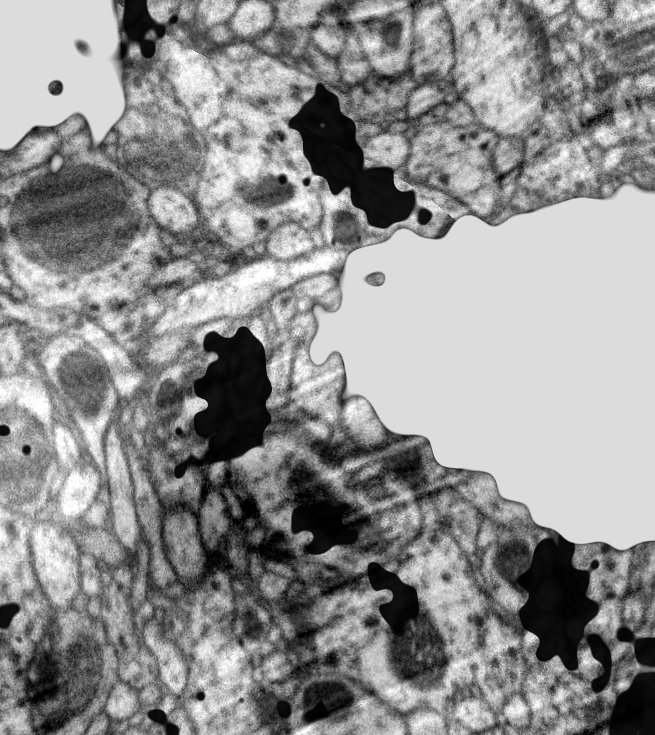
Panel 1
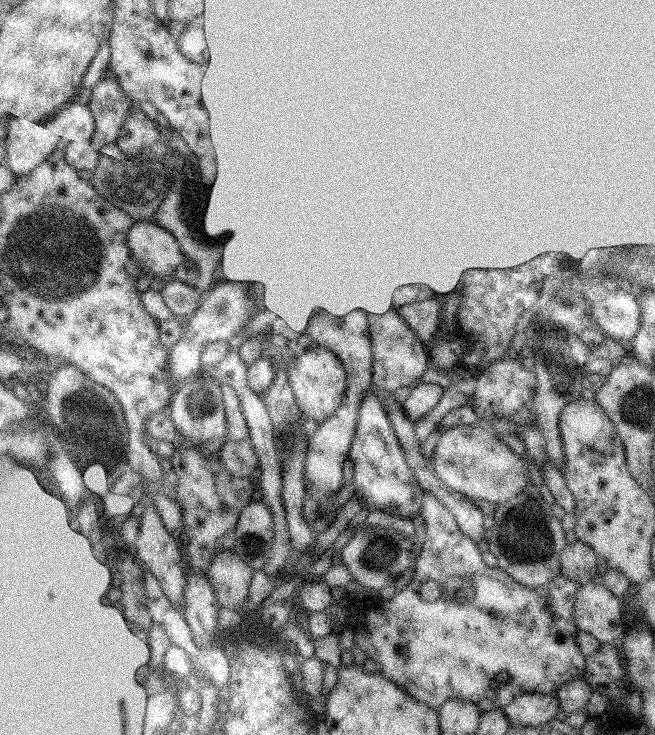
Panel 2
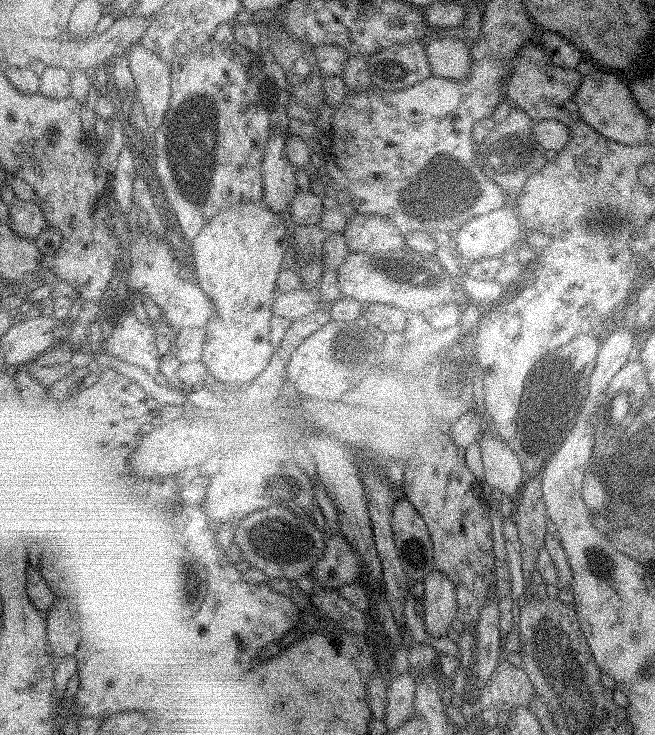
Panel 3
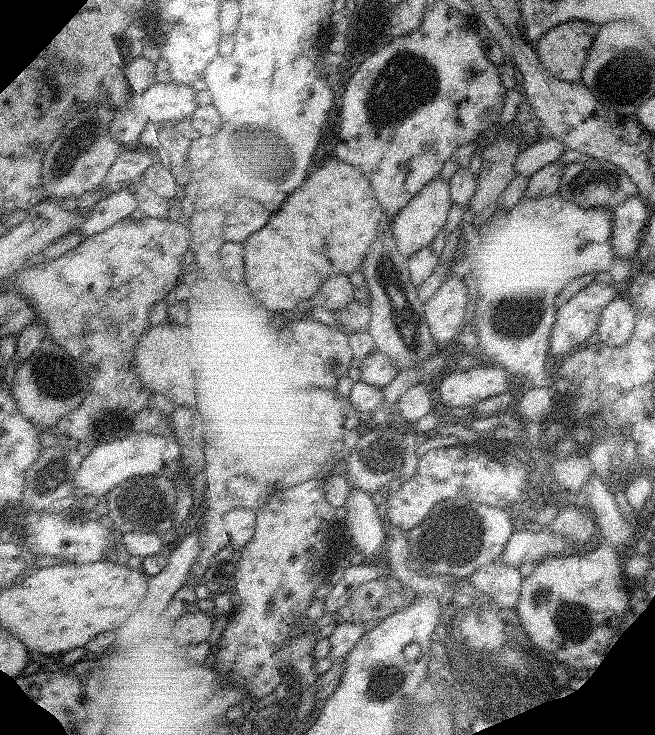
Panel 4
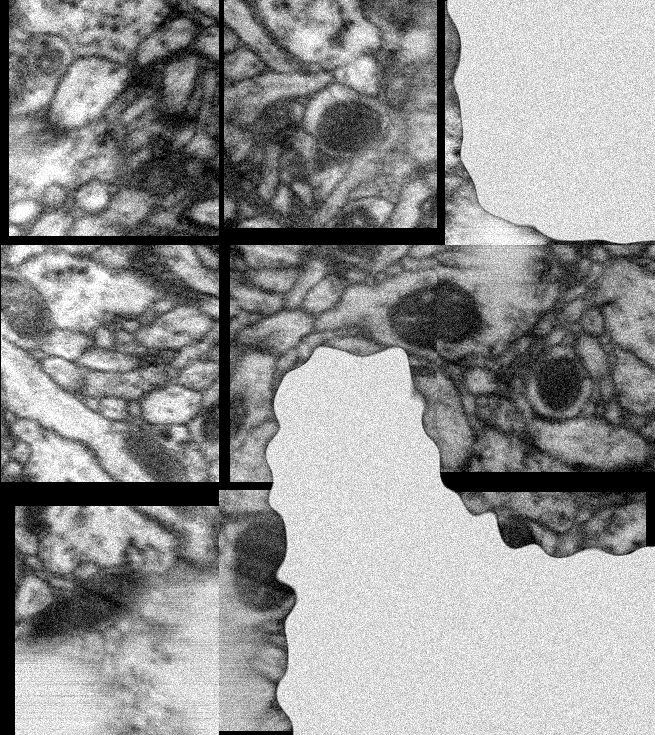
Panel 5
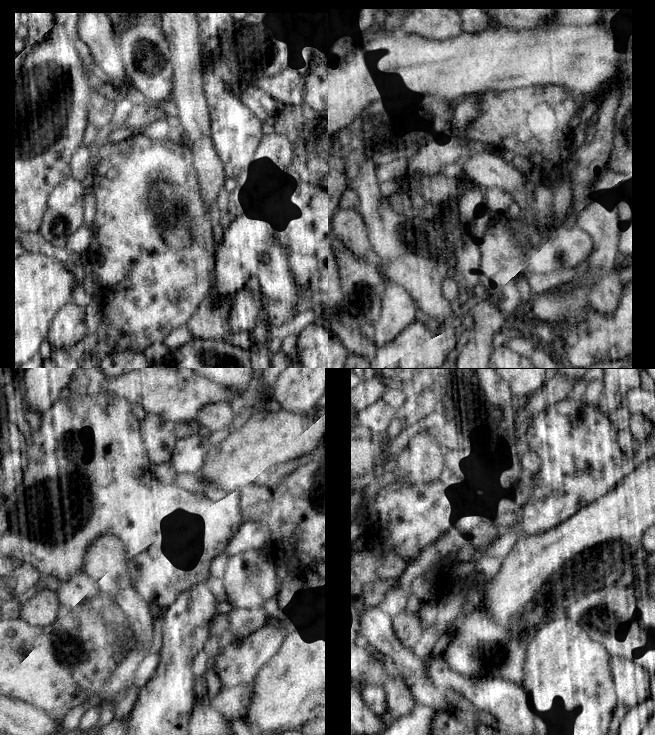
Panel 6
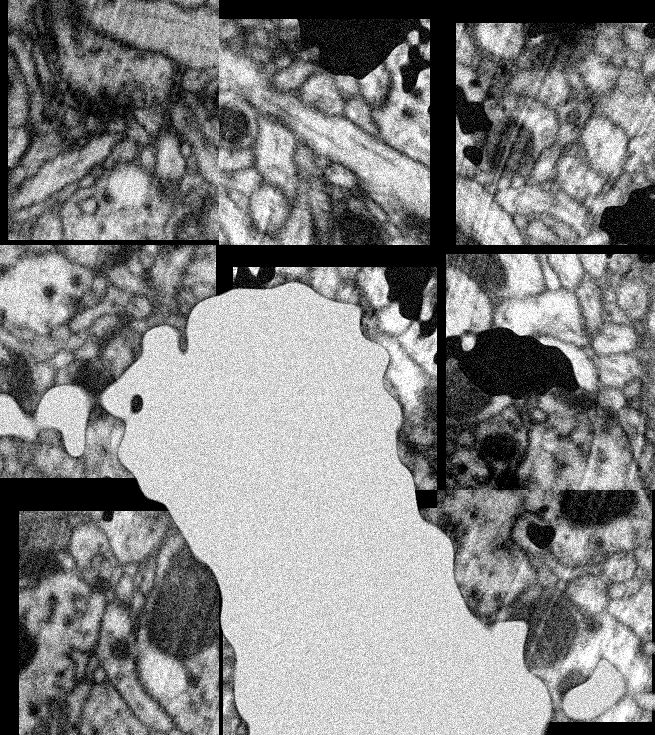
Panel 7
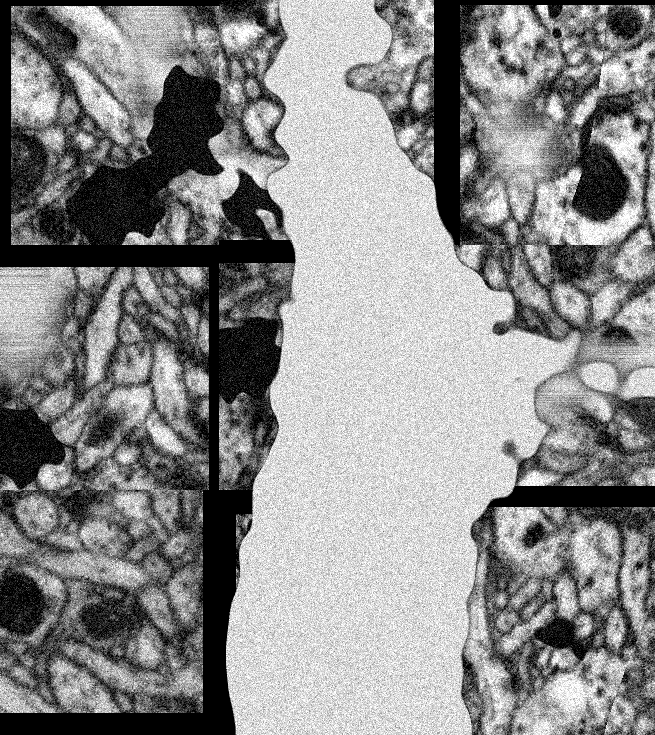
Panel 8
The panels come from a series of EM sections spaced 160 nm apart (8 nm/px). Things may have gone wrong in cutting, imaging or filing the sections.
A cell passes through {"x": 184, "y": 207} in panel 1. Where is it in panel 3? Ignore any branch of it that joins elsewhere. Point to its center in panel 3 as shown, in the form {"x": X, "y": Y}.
{"x": 490, "y": 235}

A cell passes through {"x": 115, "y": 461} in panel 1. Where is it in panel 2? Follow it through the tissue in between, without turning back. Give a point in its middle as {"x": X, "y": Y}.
{"x": 154, "y": 548}

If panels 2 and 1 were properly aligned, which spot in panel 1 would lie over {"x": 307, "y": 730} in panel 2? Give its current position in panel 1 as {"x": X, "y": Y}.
{"x": 256, "y": 726}

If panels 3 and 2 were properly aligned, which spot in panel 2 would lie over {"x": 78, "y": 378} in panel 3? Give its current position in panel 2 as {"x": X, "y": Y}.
{"x": 552, "y": 360}

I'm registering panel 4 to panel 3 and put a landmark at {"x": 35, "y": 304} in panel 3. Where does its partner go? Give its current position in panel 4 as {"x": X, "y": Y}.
{"x": 175, "y": 80}

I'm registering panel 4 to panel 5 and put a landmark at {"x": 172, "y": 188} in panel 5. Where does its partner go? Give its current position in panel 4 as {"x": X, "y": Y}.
{"x": 555, "y": 379}

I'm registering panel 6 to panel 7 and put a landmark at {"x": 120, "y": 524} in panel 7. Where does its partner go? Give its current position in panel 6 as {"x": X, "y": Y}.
{"x": 245, "y": 141}

